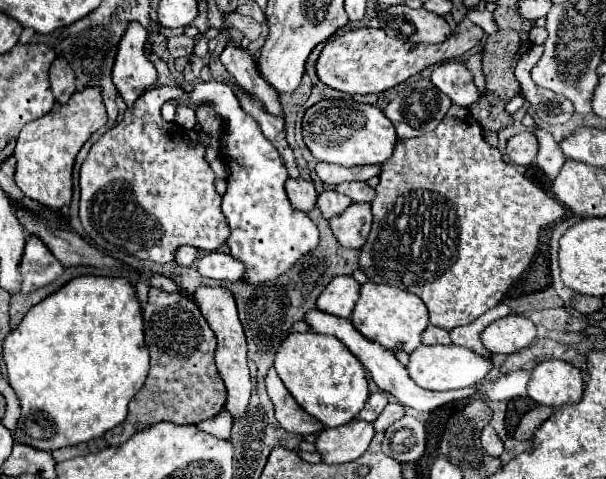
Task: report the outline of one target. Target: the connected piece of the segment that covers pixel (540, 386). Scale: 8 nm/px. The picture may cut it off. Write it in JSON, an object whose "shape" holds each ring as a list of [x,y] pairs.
{"shape":[[[543,360],[531,372],[527,394],[543,406],[575,404],[583,396],[583,376],[569,362]]]}

